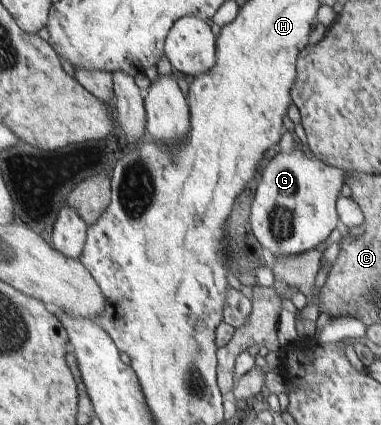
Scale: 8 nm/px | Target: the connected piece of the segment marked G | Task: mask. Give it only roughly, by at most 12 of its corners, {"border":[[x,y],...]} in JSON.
{"border":[[281,151],[250,222],[266,259],[303,253],[337,225],[350,171]]}

